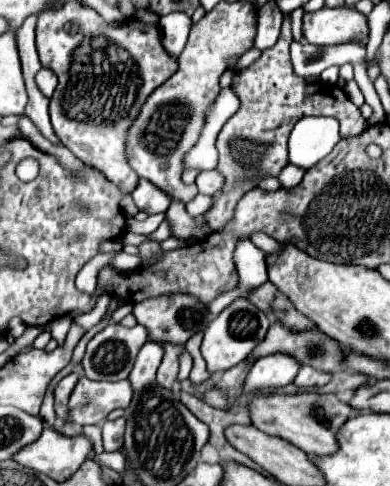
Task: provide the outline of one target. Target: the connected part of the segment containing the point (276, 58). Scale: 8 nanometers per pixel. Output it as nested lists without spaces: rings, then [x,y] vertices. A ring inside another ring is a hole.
[[[285,18],[277,44],[269,50],[263,50],[261,58],[255,64],[251,64],[247,70],[235,76],[233,90],[241,98],[241,108],[223,126],[217,138],[217,150],[219,150],[217,170],[225,176],[225,186],[221,192],[213,196],[215,204],[205,214],[211,232],[223,230],[233,220],[235,204],[241,200],[243,194],[253,190],[259,180],[267,176],[279,176],[281,170],[289,164],[287,138],[293,130],[293,124],[303,116],[337,118],[341,124],[341,138],[361,136],[367,130],[367,120],[361,116],[360,109],[347,98],[347,94],[339,86],[323,84],[321,80],[307,84],[303,78],[295,76],[289,60],[291,40],[293,40],[291,22],[289,18]],[[333,102],[335,102],[335,112],[331,112]]]

